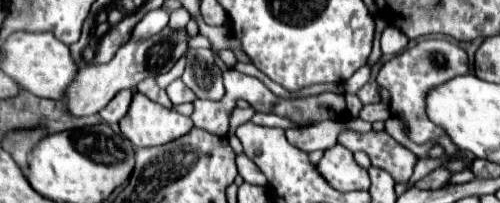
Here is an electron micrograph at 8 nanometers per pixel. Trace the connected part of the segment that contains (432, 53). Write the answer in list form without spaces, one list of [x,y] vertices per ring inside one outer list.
[[[424,39],[420,43],[416,43],[414,47],[410,49],[404,49],[402,53],[394,55],[392,59],[388,59],[382,69],[378,71],[376,75],[376,81],[380,87],[388,89],[390,93],[390,111],[392,111],[392,117],[398,117],[402,119],[402,123],[406,125],[406,135],[410,137],[410,141],[418,143],[418,145],[424,145],[424,143],[438,143],[442,145],[444,149],[444,155],[450,157],[444,167],[454,175],[454,173],[460,173],[464,169],[468,169],[470,161],[460,157],[460,149],[448,139],[446,131],[442,127],[436,127],[428,115],[426,115],[426,95],[428,91],[432,91],[434,87],[454,79],[454,77],[460,77],[460,75],[466,75],[470,69],[470,61],[468,61],[468,55],[464,49],[460,49],[458,45],[446,41],[446,39]]]

